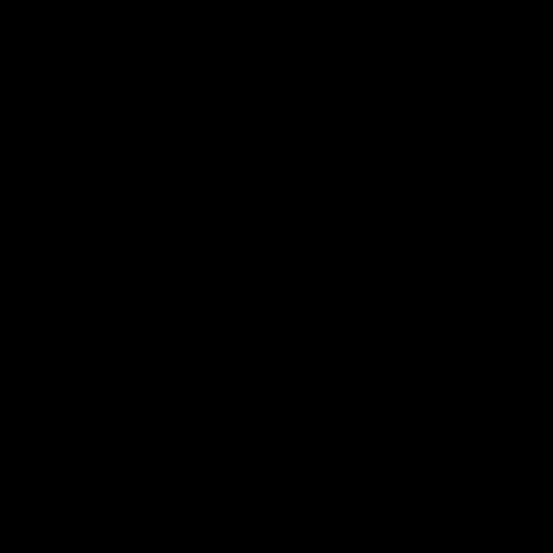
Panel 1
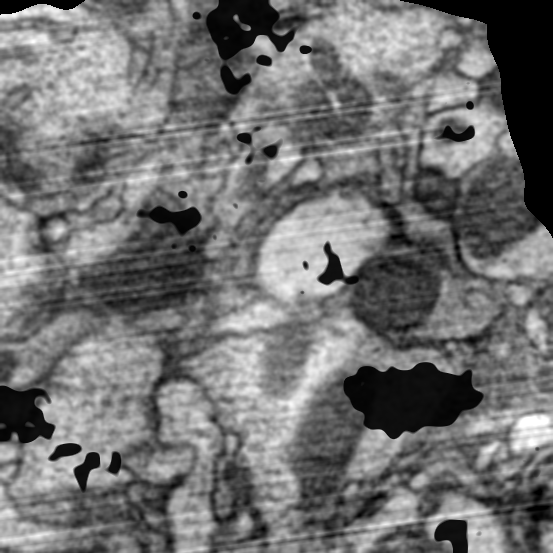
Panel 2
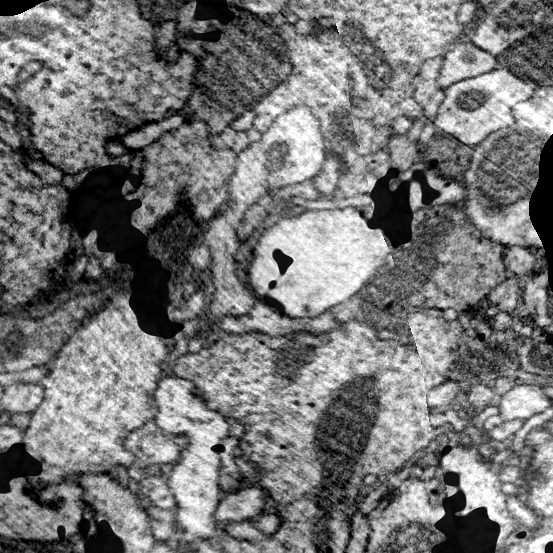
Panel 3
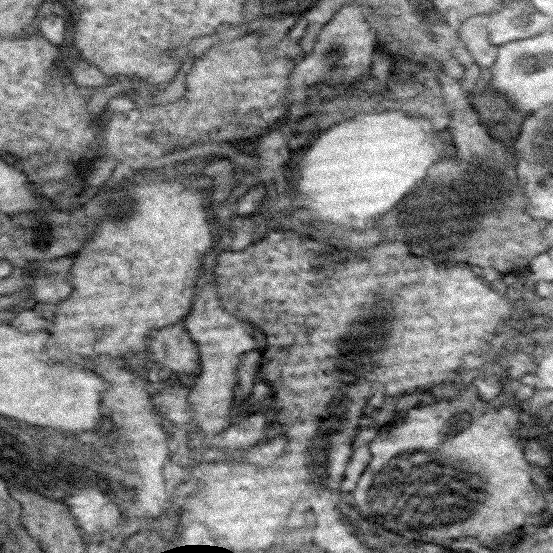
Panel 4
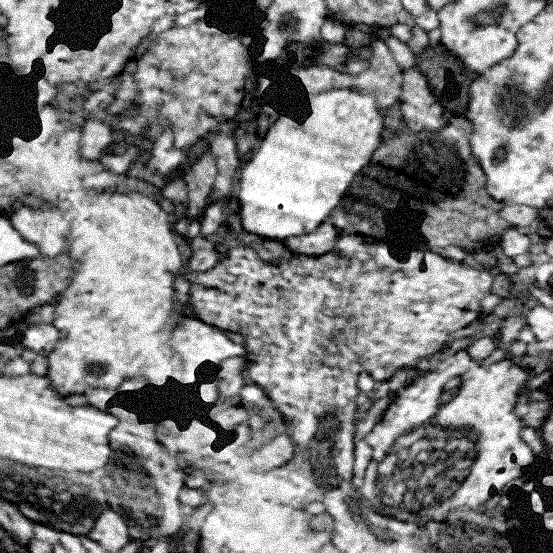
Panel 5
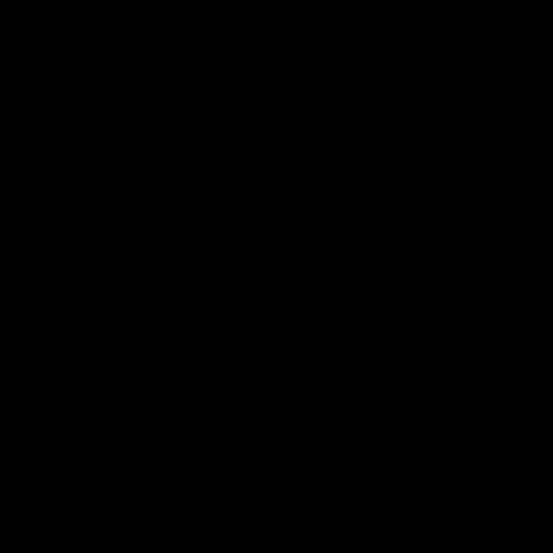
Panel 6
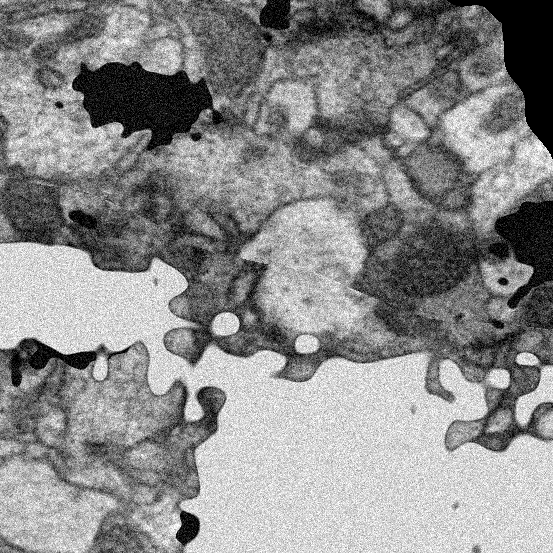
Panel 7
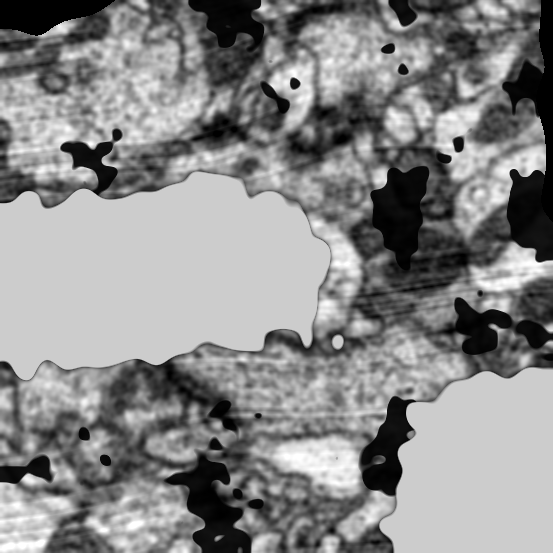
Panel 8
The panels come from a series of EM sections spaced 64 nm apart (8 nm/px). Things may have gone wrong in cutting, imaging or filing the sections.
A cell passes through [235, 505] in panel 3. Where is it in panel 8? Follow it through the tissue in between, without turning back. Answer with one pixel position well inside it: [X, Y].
[182, 548]

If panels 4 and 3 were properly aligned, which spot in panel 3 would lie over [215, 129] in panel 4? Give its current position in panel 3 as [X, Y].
[169, 214]

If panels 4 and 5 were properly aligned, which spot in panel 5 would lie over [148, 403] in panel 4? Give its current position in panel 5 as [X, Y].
[157, 431]

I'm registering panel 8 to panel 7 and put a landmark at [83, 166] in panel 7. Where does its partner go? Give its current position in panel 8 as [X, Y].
[81, 176]

